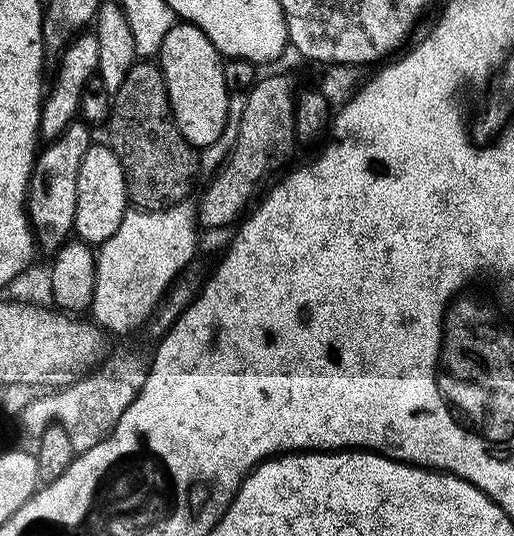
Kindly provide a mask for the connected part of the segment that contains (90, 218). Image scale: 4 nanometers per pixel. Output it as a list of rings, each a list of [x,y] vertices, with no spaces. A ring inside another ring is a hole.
[[[94,142],[82,157],[82,166],[78,166],[78,206],[74,206],[75,239],[89,245],[99,246],[114,238],[114,230],[122,226],[122,218],[130,211],[128,187],[122,170],[122,162],[109,148],[107,143]]]

